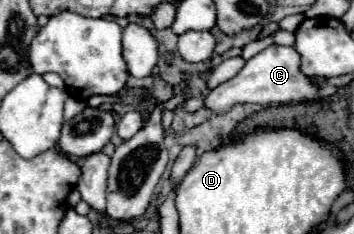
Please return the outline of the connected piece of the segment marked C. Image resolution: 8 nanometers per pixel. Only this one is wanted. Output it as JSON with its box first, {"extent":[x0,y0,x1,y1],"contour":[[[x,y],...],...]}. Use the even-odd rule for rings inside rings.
{"extent":[206,45,318,115],"contour":[[[270,45],[258,55],[254,55],[246,65],[240,69],[238,75],[228,79],[226,83],[218,85],[208,93],[206,107],[220,115],[228,113],[238,103],[260,103],[260,105],[286,105],[290,101],[312,101],[318,93],[318,87],[312,83],[310,77],[302,75],[300,71],[300,55],[294,47],[280,47]]]}

